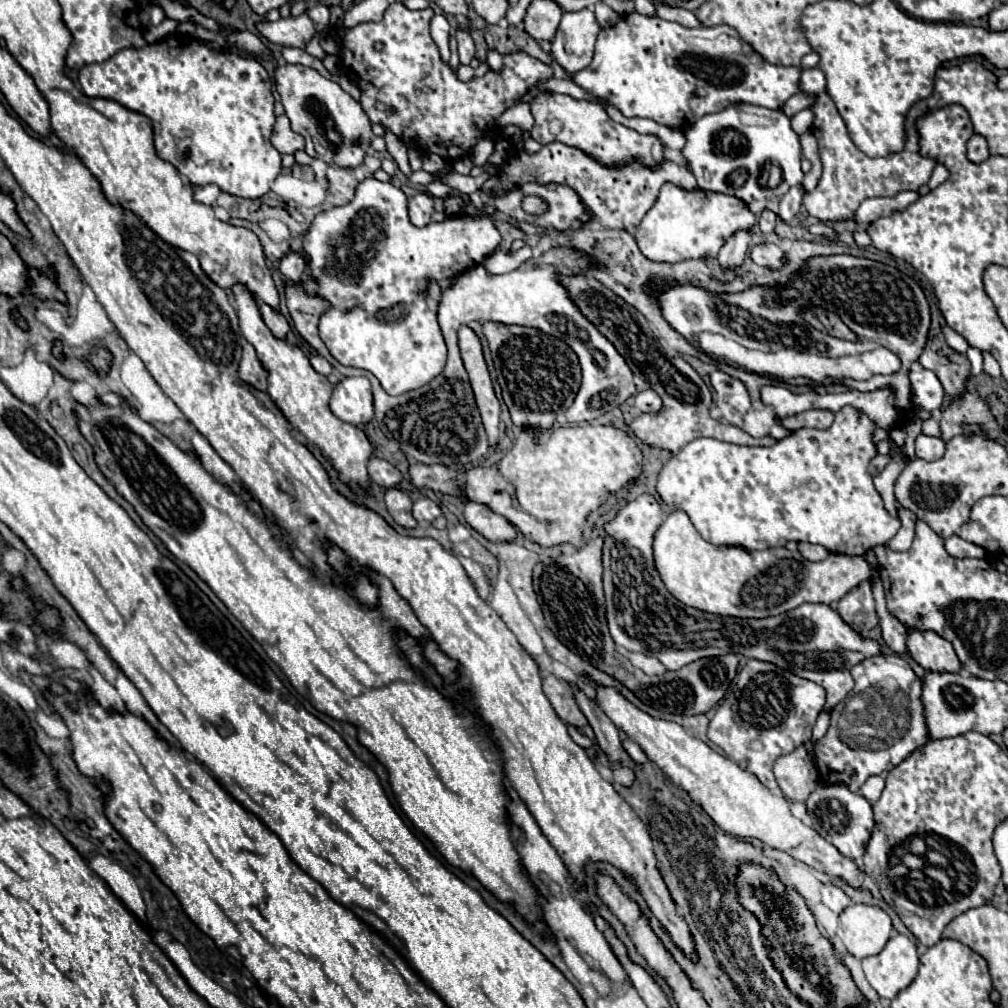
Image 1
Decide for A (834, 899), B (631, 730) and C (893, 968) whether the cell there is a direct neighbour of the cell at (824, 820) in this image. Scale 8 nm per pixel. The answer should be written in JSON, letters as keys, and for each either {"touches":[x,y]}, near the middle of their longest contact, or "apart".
{"A":"apart","B":{"touches":[833,844]},"C":"apart"}

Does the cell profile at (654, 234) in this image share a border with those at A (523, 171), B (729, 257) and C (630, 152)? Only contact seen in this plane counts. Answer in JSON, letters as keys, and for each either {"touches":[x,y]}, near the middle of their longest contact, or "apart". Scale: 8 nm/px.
{"A":{"touches":[659,193]},"B":{"touches":[731,236]},"C":"apart"}

